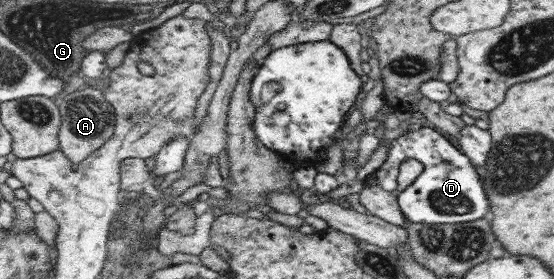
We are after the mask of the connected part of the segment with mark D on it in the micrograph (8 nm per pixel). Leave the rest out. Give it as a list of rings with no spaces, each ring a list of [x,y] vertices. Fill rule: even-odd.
[[[411,127],[391,142],[391,152],[387,162],[367,178],[365,183],[383,185],[385,190],[395,193],[395,202],[408,223],[428,223],[435,225],[455,225],[483,219],[488,211],[487,197],[474,166],[458,150],[453,148],[435,130]],[[412,158],[421,163],[421,173],[403,190],[397,190],[397,168],[402,162]]]

